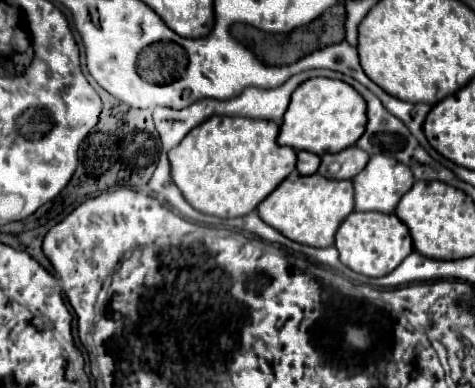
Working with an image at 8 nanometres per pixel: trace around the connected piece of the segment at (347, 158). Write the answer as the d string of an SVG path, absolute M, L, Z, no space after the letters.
M350 146L338 154L324 154L322 156L322 164L320 164L320 170L318 174L326 176L326 166L330 162L340 162L342 170L336 174L336 180L352 180L358 172L362 172L362 168L368 164L368 154L362 152L360 148L356 146Z

